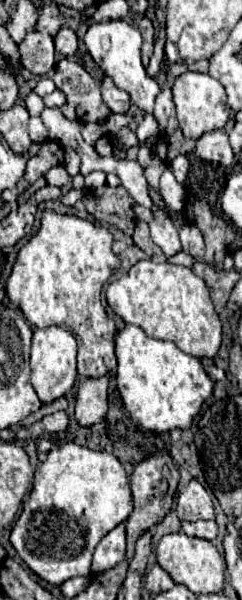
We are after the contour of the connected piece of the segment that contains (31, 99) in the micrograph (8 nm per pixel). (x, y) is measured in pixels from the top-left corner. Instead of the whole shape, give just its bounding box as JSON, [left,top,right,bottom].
[25,91,45,116]

